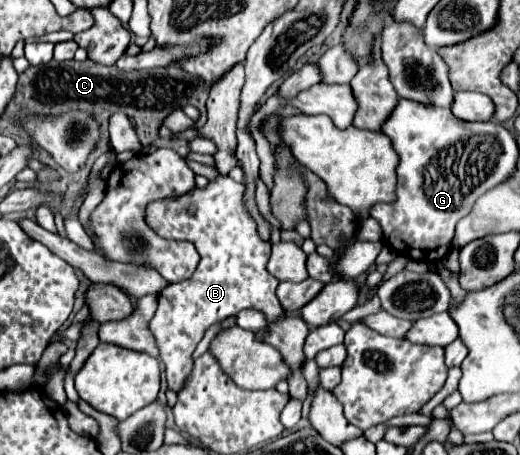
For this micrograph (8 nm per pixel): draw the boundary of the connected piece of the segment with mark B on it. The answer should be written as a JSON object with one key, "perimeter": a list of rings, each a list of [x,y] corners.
{"perimeter":[[[218,173],[204,189],[196,187],[184,197],[172,201],[152,201],[146,209],[146,223],[164,239],[190,241],[200,253],[200,263],[194,275],[180,283],[170,283],[158,295],[158,309],[150,321],[150,331],[160,349],[160,361],[166,367],[168,389],[180,391],[192,373],[192,353],[204,331],[242,309],[258,309],[268,321],[284,315],[276,297],[278,279],[266,269],[270,243],[258,235],[258,225],[244,207],[244,185],[232,177]]]}

